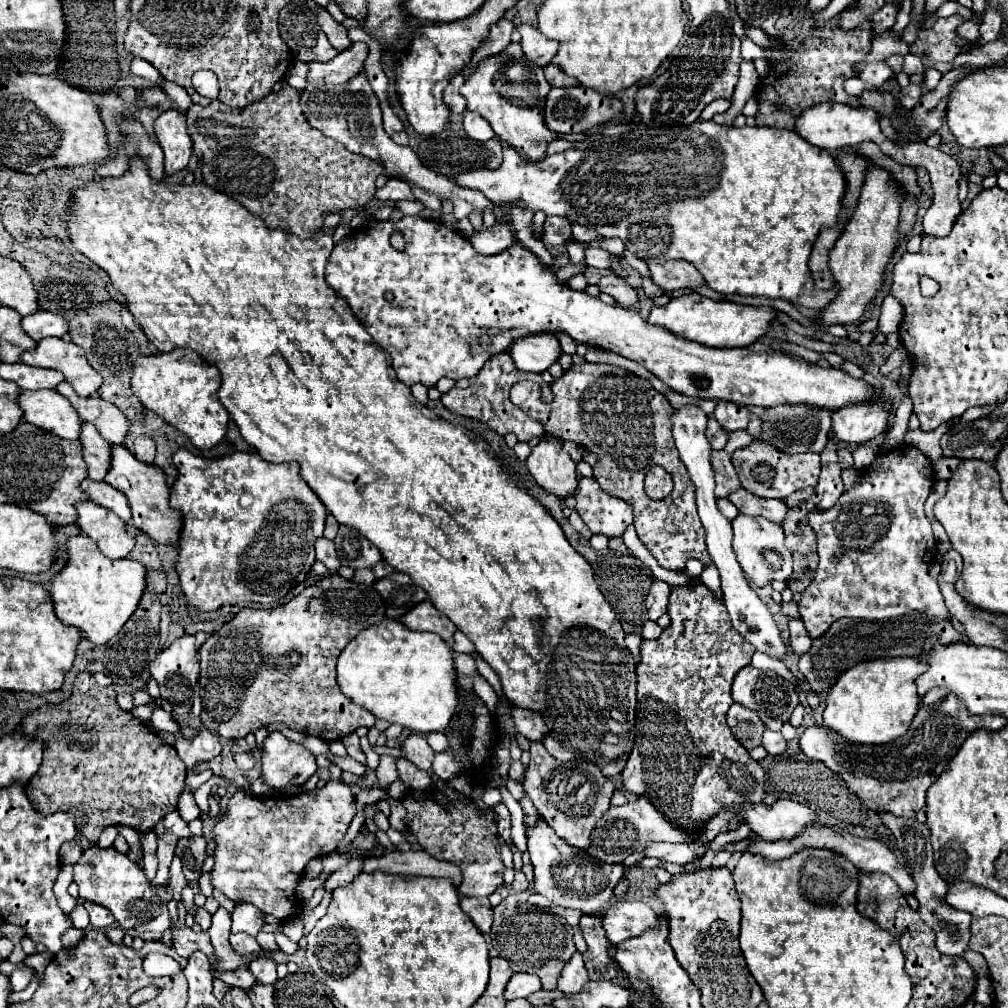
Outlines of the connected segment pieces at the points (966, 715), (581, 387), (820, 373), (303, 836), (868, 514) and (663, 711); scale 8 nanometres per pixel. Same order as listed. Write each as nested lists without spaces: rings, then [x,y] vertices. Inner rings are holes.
[[[949,694],[937,708],[921,706],[907,734],[899,738],[899,744],[891,742],[889,746],[887,742],[861,746],[847,742],[843,736],[827,730],[823,724],[815,724],[805,728],[805,732],[799,736],[799,748],[807,758],[823,762],[827,768],[839,774],[847,788],[857,794],[871,810],[887,810],[901,818],[915,818],[915,812],[925,808],[929,786],[947,768],[965,738],[977,728],[1003,728],[1005,724],[1007,720],[999,716],[973,716],[955,694]],[[889,758],[899,760],[901,764],[889,764]]]
[[[611,364],[573,366],[563,378],[551,384],[553,402],[543,404],[541,390],[535,382],[523,380],[511,388],[511,402],[531,418],[543,422],[545,432],[559,440],[571,440],[599,456],[593,478],[609,496],[621,498],[633,506],[633,518],[639,540],[667,570],[685,570],[687,560],[695,558],[707,568],[711,556],[705,546],[705,530],[695,510],[695,486],[683,466],[671,438],[671,404],[659,394],[649,380],[627,376]],[[651,466],[663,466],[673,478],[675,496],[653,500],[645,494],[643,480]]]
[[[405,216],[399,222],[373,220],[363,224],[333,248],[327,260],[325,280],[347,300],[351,312],[365,326],[371,338],[391,354],[397,378],[407,386],[423,384],[425,388],[431,388],[443,376],[455,382],[461,378],[471,378],[491,356],[507,352],[515,340],[549,332],[567,334],[577,344],[609,350],[635,360],[675,392],[701,400],[725,400],[737,406],[759,408],[803,402],[829,410],[839,410],[851,402],[877,400],[877,392],[863,380],[855,380],[837,368],[821,368],[797,354],[781,350],[777,344],[755,342],[745,348],[713,348],[677,336],[663,326],[653,326],[641,320],[639,312],[621,308],[617,304],[609,306],[599,298],[591,298],[587,292],[571,290],[565,282],[557,280],[557,276],[545,268],[531,250],[521,244],[513,244],[493,256],[483,256],[459,230],[445,226],[441,220]],[[393,230],[403,234],[405,252],[397,252],[389,244],[389,234]]]
[[[329,780],[325,788],[317,788],[313,792],[299,792],[297,796],[281,796],[279,800],[269,796],[249,796],[245,788],[239,788],[229,798],[229,810],[215,820],[217,824],[213,828],[213,838],[217,840],[217,850],[213,854],[215,868],[211,870],[211,884],[215,890],[229,896],[235,904],[249,902],[261,912],[273,914],[275,918],[285,922],[287,918],[297,916],[303,908],[295,890],[307,862],[331,854],[343,840],[353,816],[353,794],[349,786],[345,786],[341,780]]]
[[[909,444],[899,446],[861,472],[859,482],[845,490],[837,504],[823,512],[809,512],[807,522],[817,536],[819,566],[803,598],[799,600],[799,614],[811,638],[823,636],[831,624],[839,618],[863,618],[863,620],[889,620],[909,612],[925,612],[937,618],[949,618],[949,610],[939,592],[937,580],[927,574],[937,544],[933,538],[931,522],[923,512],[923,504],[933,488],[931,462]]]
[[[699,578],[693,580],[691,588],[671,588],[667,614],[671,616],[671,626],[657,640],[641,644],[641,664],[637,664],[637,736],[621,778],[625,790],[651,798],[659,810],[691,830],[691,826],[699,826],[707,814],[717,814],[723,806],[733,806],[733,802],[763,802],[765,798],[765,770],[733,738],[725,722],[725,714],[733,704],[731,682],[751,662],[755,648],[731,626],[723,600],[715,600],[713,592]]]

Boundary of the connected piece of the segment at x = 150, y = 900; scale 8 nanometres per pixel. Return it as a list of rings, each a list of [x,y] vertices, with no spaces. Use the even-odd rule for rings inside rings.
[[[93,844],[91,848],[83,850],[79,862],[73,864],[73,882],[79,886],[79,896],[83,900],[107,908],[125,930],[137,924],[145,924],[161,912],[161,902],[157,896],[153,896],[143,868],[131,862],[127,854],[117,852],[113,846],[99,848]]]

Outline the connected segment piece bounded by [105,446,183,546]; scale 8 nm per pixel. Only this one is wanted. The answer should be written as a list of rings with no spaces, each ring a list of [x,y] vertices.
[[[113,446],[111,470],[105,476],[105,482],[127,496],[131,512],[133,512],[135,528],[139,528],[143,534],[147,534],[159,544],[177,546],[179,536],[181,536],[183,518],[181,518],[181,512],[173,510],[173,506],[169,504],[169,486],[165,482],[165,474],[161,472],[161,468],[139,462],[125,446]]]

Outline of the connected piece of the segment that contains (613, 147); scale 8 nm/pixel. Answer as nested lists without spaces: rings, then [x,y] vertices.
[[[695,120],[689,126],[665,126],[665,128],[649,128],[649,126],[639,124],[635,130],[625,132],[621,136],[601,138],[601,144],[591,144],[587,146],[587,150],[565,150],[537,164],[523,162],[517,150],[507,146],[507,150],[503,150],[503,164],[499,166],[499,170],[469,170],[469,172],[457,174],[455,180],[463,188],[481,190],[493,204],[517,204],[533,212],[543,210],[547,216],[553,216],[553,214],[565,216],[571,224],[583,224],[591,230],[597,230],[597,234],[603,238],[617,236],[623,240],[625,248],[629,248],[637,258],[645,262],[663,262],[669,258],[687,260],[699,270],[707,286],[719,294],[785,298],[795,306],[805,306],[813,310],[823,310],[823,306],[827,306],[827,302],[835,298],[835,292],[815,288],[811,270],[809,270],[809,252],[811,252],[813,242],[819,236],[821,226],[835,226],[837,222],[841,198],[845,194],[845,178],[835,158],[827,150],[819,150],[817,146],[803,142],[803,138],[799,138],[799,134],[795,134],[793,130],[775,130],[775,128],[763,128],[763,126],[737,128],[737,126],[721,126],[721,124],[715,124],[713,120]]]

